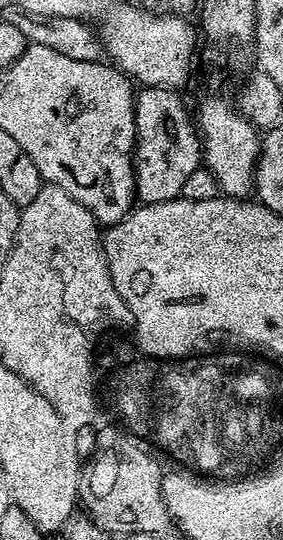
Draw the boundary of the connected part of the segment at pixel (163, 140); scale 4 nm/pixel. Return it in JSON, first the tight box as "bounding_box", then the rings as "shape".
{"bounding_box":[135,87,201,205],"shape":[[[143,87],[135,97],[135,194],[143,205],[180,198],[189,173],[201,166],[199,132],[175,95],[166,87]]]}

